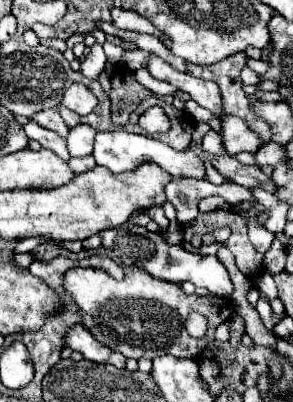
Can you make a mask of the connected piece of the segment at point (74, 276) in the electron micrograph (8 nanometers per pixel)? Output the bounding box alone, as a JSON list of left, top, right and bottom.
[64,266,234,360]

